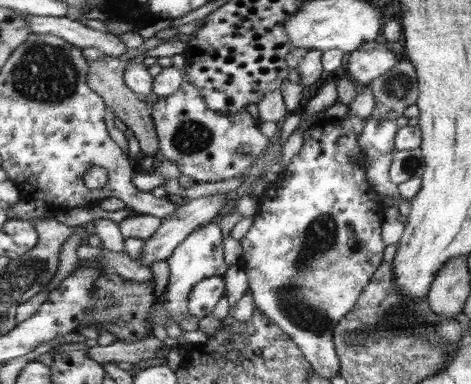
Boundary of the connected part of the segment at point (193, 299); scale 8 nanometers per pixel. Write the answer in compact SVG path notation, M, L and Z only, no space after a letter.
M213 276L200 281L189 297L189 313L192 317L208 316L226 295L224 276Z

